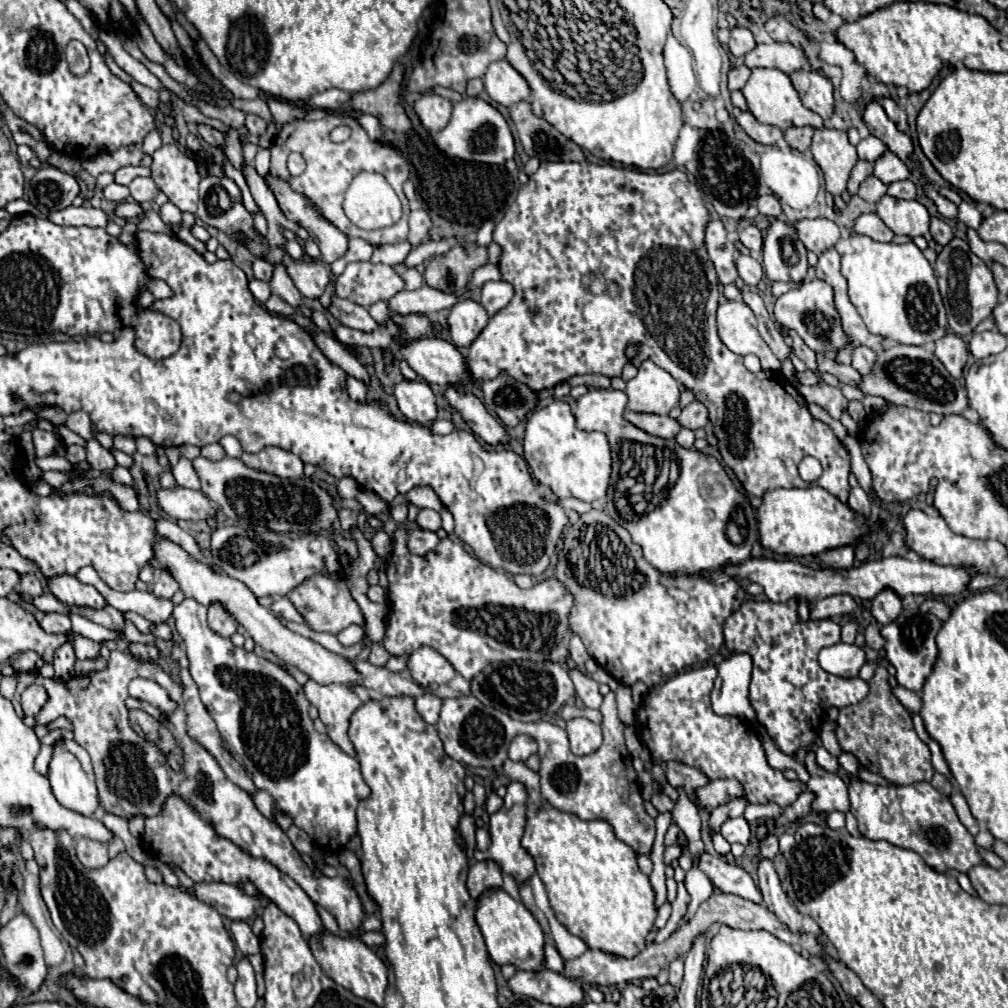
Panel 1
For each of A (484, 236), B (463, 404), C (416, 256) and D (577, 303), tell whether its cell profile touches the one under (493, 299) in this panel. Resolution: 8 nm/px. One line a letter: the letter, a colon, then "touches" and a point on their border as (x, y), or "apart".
A: apart
B: apart
C: apart
D: touches (510, 299)

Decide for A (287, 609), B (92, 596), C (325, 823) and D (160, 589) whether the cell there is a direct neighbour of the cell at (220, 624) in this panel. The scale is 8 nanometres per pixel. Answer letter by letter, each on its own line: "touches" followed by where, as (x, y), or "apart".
A: apart
B: apart
C: touches (211, 628)
D: apart

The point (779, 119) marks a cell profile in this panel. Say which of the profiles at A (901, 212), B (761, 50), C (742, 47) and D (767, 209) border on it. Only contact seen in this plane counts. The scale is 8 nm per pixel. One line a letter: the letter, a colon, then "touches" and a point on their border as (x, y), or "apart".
A: apart
B: touches (771, 68)
C: apart
D: apart

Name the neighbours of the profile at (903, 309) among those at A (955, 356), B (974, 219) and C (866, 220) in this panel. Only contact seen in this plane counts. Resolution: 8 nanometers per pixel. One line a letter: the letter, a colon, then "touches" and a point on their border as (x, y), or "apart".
A: touches (940, 337)
B: apart
C: touches (873, 239)

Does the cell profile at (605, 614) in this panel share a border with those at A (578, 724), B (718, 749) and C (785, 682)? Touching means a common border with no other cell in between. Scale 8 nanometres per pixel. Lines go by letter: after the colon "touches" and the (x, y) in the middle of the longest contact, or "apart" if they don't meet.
A: apart
B: touches (679, 672)
C: touches (727, 618)

